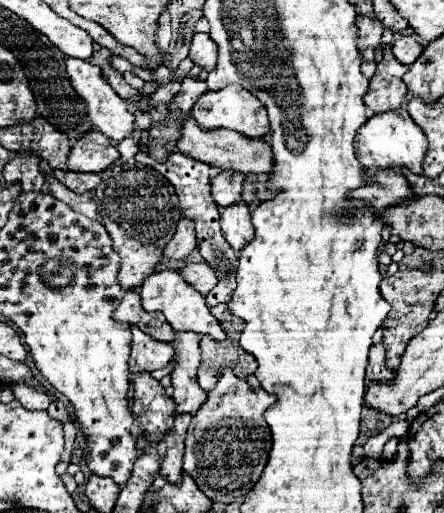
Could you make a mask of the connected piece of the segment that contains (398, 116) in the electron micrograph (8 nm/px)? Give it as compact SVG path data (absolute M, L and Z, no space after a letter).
M394 109L380 115L374 115L368 119L356 135L358 145L358 161L366 169L378 169L378 167L406 167L416 175L422 175L422 163L428 153L428 141L422 133L422 129L412 121L406 109Z

